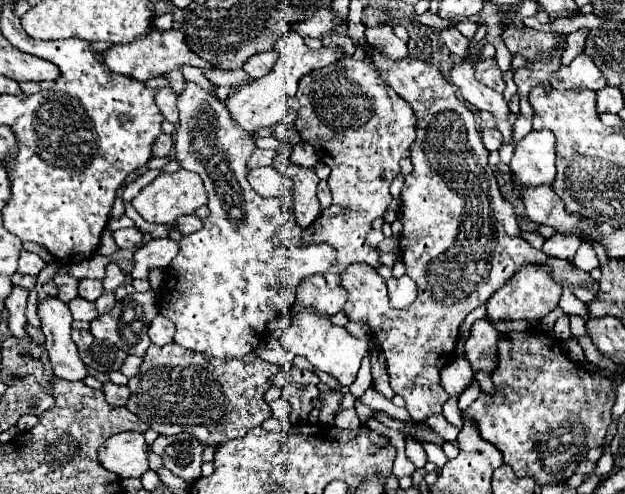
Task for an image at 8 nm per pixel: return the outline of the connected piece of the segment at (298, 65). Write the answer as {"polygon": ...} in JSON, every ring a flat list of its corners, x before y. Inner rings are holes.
{"polygon":[[294,31,288,33,284,39,280,39,276,43,276,49,280,51,280,57,274,65,274,69,252,81,252,83,246,83,242,87,238,87,228,99,226,99,226,109,230,111,232,119,246,131,246,133,254,133,262,127,270,127,270,125,276,125,288,111,288,101,296,95,296,89,298,89,298,81,308,75,310,71,314,69,322,69,330,63,338,63,340,59,344,59,346,55,338,49,338,47,322,47,318,51,312,51,304,45,302,37,296,35]]}

